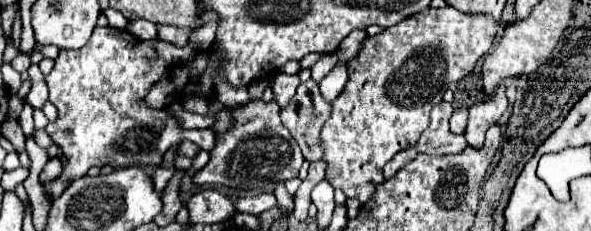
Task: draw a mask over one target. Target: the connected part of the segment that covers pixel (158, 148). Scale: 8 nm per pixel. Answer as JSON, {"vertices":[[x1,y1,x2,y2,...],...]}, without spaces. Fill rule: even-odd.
{"vertices":[[95,27,83,49,61,49,53,71,45,77,49,101,59,111,57,121,47,125,45,131,54,144,61,145,67,158,61,175,43,183,51,201,55,201,73,179,87,175,93,165,159,165,163,153,183,139,183,129,173,117,145,103,147,91,167,73,169,65,155,55,153,45,139,41,125,29]]}

